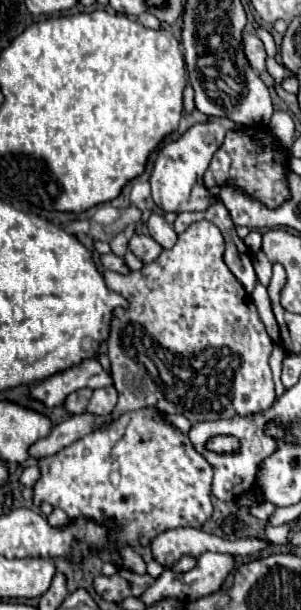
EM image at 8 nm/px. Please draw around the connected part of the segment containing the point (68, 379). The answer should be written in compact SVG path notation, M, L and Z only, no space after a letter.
M88 359L80 363L80 367L72 367L64 371L62 375L48 377L40 383L36 383L30 389L30 399L42 401L46 407L58 407L64 403L64 399L84 387L98 389L110 385L110 375L102 369L102 365L96 359Z

